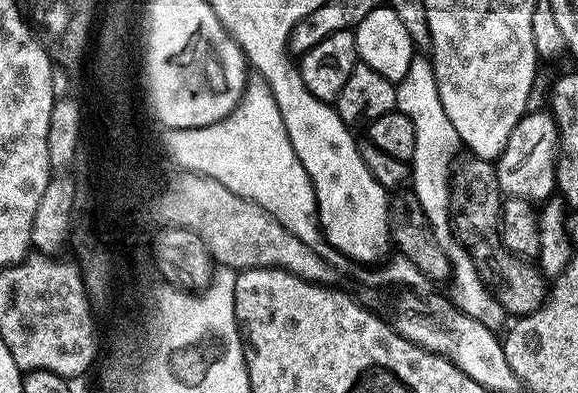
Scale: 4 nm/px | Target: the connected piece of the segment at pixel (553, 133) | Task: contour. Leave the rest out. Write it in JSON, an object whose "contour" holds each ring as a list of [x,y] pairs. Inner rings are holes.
{"contour":[[[545,109],[526,112],[511,129],[510,140],[495,163],[502,192],[532,203],[543,203],[550,198],[556,192],[557,143],[558,127],[552,112]]]}

